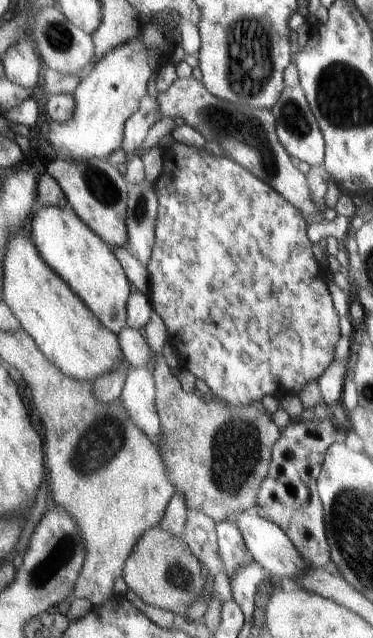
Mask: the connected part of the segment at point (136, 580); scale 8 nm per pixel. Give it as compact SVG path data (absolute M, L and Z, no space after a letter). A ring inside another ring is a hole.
M156 526L146 531L138 543L134 545L130 557L124 563L122 578L128 589L138 595L145 604L173 612L175 615L188 619L188 609L191 604L203 598L204 601L212 601L212 593L205 589L205 581L202 578L200 561L191 554L182 535L174 536Z

